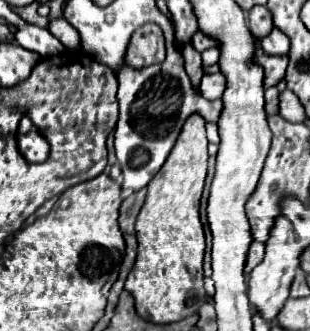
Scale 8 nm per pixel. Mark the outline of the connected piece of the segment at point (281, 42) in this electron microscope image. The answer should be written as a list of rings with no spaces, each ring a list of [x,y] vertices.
[[[277,28],[271,30],[269,36],[265,36],[261,40],[261,48],[265,54],[287,54],[287,48],[289,48],[289,42],[287,42],[287,36],[283,36],[283,32],[279,32]]]

